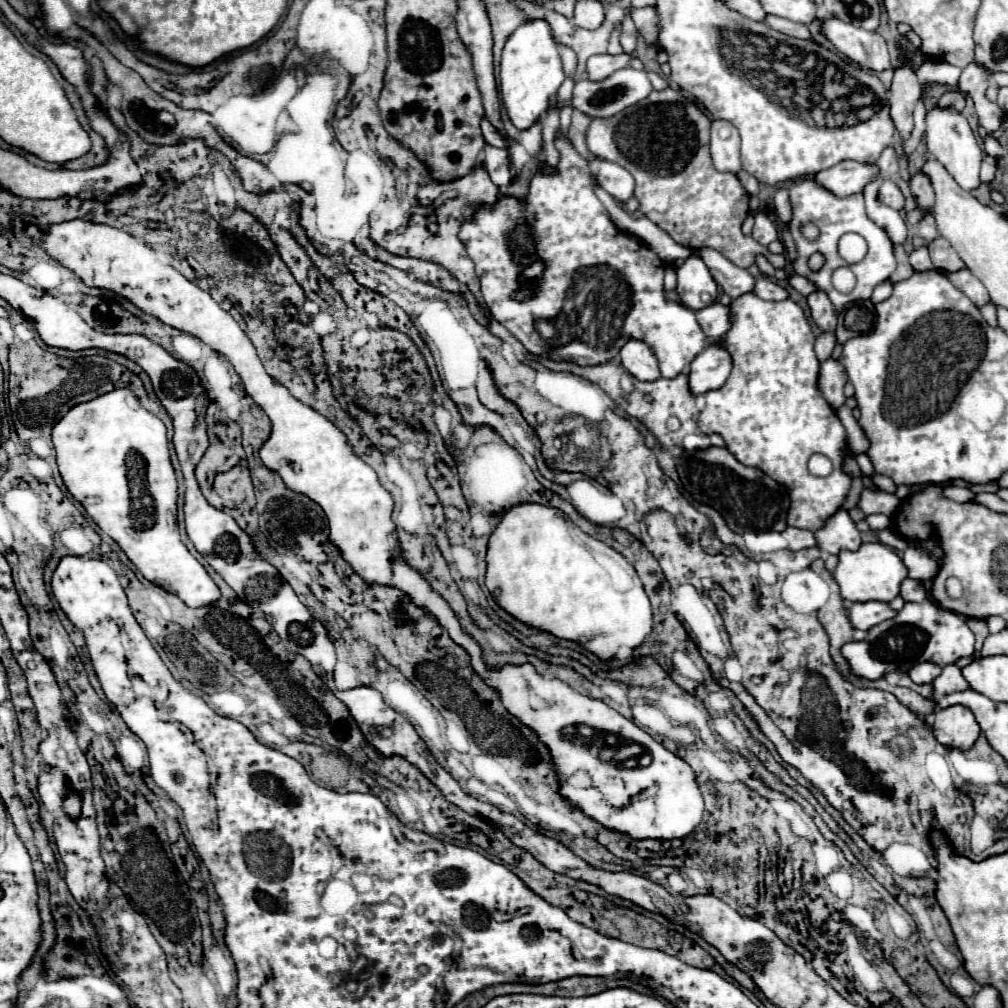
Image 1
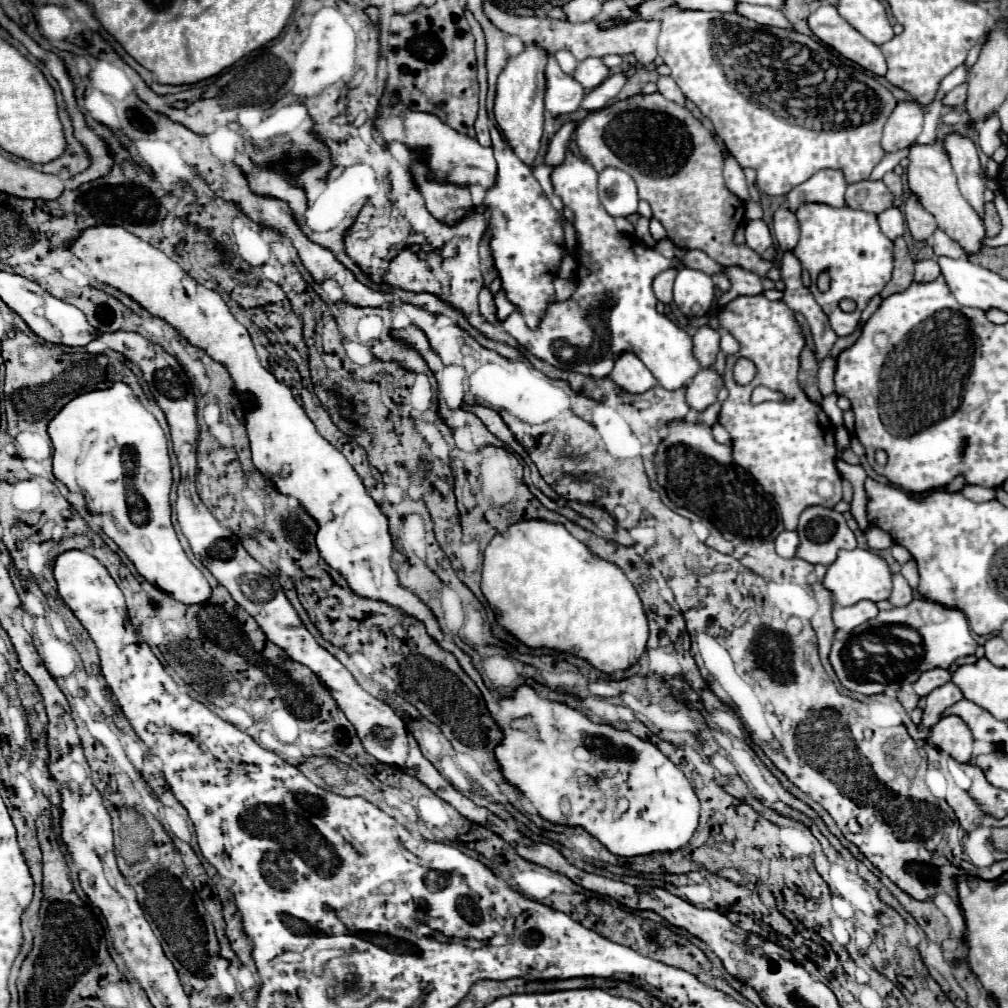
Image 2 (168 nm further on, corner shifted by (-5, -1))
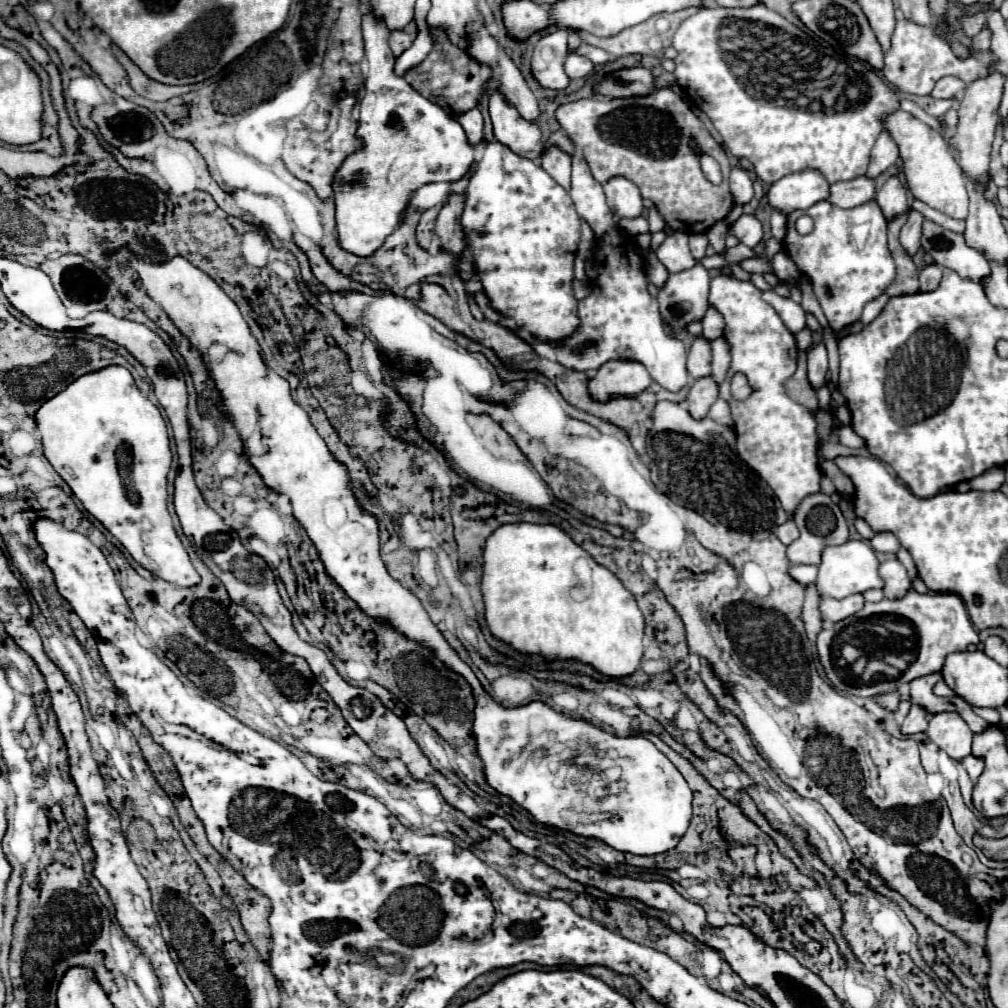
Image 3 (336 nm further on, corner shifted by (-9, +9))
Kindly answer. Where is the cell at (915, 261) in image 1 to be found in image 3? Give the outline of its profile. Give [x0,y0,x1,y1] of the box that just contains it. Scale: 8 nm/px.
[920,264,942,292]

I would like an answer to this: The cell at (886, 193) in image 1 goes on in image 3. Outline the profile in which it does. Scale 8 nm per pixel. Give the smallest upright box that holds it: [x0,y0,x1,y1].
[828,176,874,208]

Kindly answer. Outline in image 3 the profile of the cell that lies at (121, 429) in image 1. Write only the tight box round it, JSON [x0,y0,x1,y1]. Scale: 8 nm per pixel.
[34,366,200,588]

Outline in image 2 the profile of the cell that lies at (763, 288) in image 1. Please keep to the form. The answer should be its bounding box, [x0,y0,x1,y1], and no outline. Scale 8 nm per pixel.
[718,268,764,304]

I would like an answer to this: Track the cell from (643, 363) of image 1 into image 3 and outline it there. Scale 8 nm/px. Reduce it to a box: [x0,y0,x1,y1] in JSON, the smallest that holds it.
[588,360,652,402]

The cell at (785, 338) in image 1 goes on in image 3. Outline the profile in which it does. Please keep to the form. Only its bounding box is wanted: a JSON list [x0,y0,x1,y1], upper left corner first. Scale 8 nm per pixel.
[708,274,820,514]

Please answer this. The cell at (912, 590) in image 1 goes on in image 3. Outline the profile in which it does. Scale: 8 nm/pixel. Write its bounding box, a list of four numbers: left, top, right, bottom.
[878,558,910,600]

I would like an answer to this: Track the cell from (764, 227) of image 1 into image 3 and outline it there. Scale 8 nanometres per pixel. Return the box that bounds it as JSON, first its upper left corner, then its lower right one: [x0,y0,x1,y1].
[728,214,762,248]

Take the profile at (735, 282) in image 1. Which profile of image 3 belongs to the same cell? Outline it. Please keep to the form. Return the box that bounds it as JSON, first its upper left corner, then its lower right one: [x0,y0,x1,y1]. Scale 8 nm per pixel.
[690,232,708,260]

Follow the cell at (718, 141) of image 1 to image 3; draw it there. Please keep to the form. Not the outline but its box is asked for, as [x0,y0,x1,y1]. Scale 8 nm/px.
[730,168,754,204]

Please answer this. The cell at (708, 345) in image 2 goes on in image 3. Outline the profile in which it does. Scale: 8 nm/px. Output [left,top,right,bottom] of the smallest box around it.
[686,338,712,380]

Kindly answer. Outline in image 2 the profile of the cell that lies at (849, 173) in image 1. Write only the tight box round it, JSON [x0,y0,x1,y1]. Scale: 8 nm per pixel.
[788,170,848,210]

